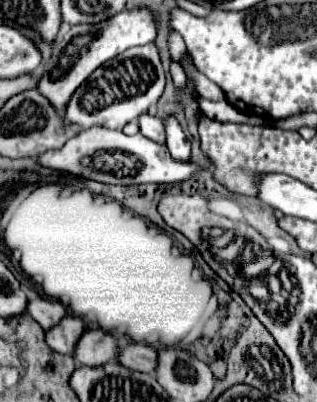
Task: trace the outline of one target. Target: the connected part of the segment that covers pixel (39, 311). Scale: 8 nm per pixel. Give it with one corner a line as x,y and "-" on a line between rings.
30,297
30,299
28,299
28,305
26,305
26,311
28,311
44,329
56,325
56,323
66,315
66,309
64,309
62,303
52,301
52,299
42,299
42,297

